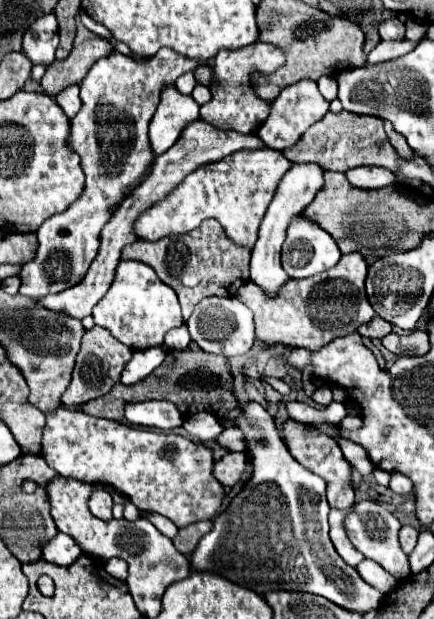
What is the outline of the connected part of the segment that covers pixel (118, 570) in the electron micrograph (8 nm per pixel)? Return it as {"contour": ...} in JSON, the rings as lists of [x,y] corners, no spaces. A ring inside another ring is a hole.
{"contour":[[[108,559],[108,561],[104,563],[104,567],[106,567],[106,571],[108,571],[112,577],[116,577],[116,579],[120,581],[125,581],[128,577],[128,564],[126,561],[122,561],[122,559]]]}

